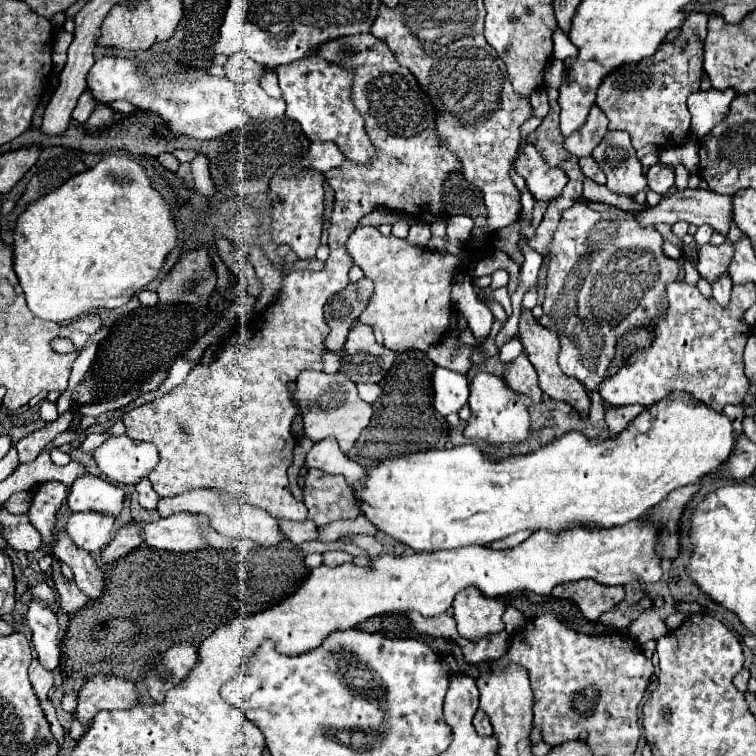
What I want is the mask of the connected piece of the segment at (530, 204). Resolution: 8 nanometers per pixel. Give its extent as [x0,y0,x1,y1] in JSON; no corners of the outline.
[520,190,535,225]

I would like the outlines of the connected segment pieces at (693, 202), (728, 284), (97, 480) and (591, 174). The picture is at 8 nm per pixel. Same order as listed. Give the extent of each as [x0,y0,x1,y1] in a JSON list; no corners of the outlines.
[[631,189,733,233],[711,273,733,303],[67,473,125,517],[579,157,605,183]]

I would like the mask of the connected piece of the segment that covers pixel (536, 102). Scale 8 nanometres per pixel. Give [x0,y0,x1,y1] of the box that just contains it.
[529,89,549,119]

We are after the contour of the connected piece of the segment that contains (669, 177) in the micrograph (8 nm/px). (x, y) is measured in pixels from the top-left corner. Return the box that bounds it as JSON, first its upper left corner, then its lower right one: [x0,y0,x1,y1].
[647,165,675,195]

